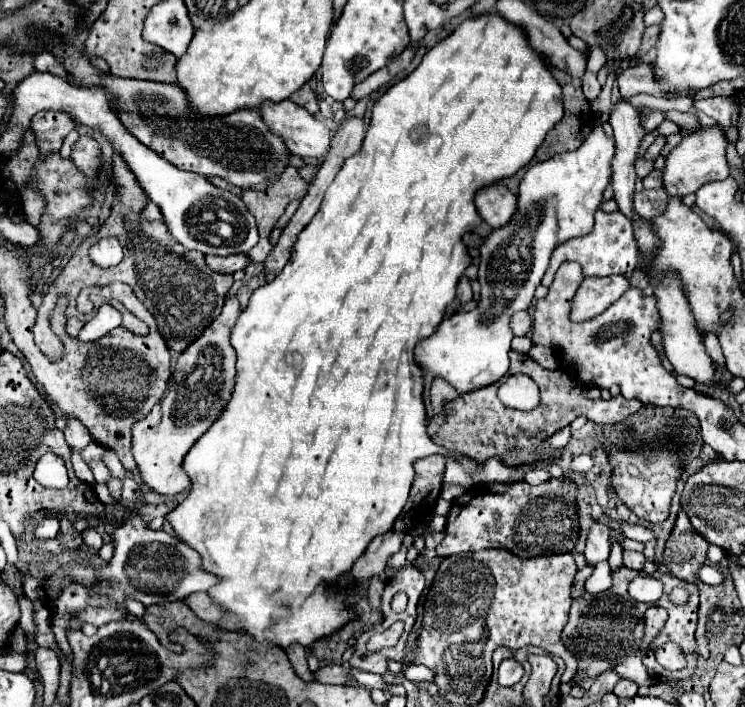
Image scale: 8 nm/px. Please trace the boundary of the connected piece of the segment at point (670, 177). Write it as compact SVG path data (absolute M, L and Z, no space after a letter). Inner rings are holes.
M720 128L698 130L682 138L682 142L666 156L666 164L662 168L662 184L668 196L686 196L694 194L702 184L712 180L728 178L728 162L726 162L726 134Z

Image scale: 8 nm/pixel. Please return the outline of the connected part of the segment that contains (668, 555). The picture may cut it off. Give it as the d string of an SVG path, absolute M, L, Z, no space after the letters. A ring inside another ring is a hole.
M680 512L663 553L663 563L668 566L670 574L686 582L698 582L696 570L704 564L706 550L706 540L694 532L688 516Z

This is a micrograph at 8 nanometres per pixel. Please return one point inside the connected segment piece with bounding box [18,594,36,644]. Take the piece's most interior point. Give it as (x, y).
(27, 619)

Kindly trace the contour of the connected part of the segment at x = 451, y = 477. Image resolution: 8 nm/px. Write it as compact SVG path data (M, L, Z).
M448 460L448 468L444 472L444 486L460 486L460 488L470 488L472 486L472 478L468 476L468 472L464 468L458 466L458 462Z

